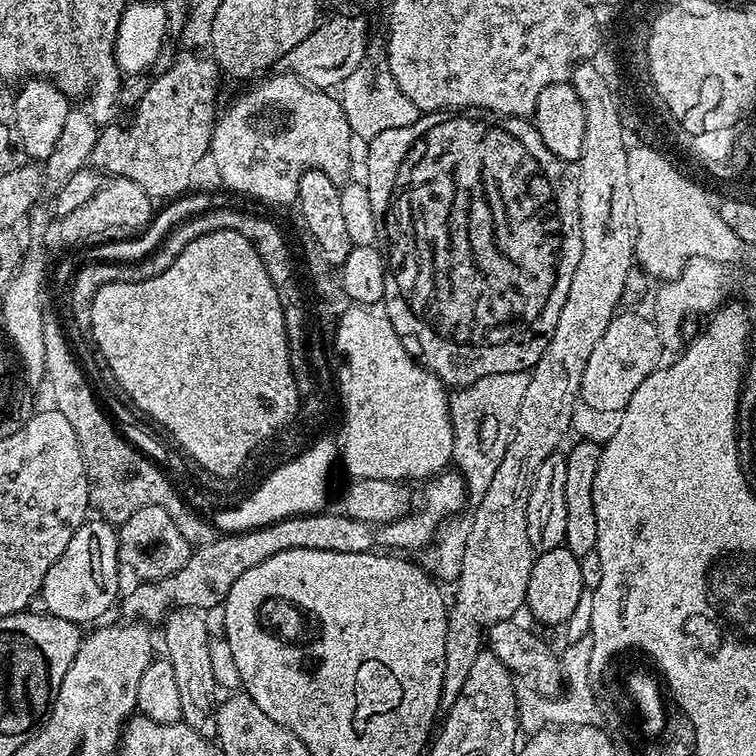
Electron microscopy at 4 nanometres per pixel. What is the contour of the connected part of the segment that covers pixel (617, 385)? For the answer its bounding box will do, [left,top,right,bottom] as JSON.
[580,311,665,414]

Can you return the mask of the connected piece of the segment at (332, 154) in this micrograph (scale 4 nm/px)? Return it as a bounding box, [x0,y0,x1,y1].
[210,74,354,205]

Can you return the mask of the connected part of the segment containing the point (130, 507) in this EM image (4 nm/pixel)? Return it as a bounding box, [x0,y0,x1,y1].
[42,306,218,549]

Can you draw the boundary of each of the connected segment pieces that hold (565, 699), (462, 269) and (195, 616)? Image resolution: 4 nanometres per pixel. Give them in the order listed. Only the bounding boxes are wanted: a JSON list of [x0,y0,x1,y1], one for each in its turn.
[[516,639,601,734],[366,112,582,390],[164,608,217,738]]

